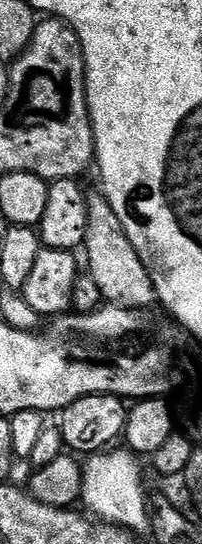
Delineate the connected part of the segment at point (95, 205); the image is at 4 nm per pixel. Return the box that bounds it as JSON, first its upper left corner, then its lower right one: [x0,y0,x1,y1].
[84,193,156,312]

